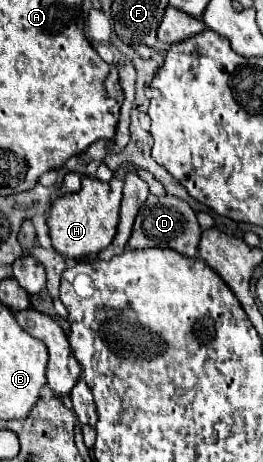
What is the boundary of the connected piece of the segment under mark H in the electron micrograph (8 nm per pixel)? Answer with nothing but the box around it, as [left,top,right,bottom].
[49,176,123,260]

